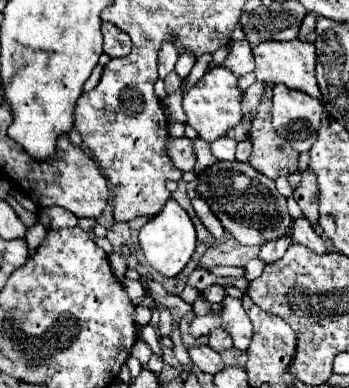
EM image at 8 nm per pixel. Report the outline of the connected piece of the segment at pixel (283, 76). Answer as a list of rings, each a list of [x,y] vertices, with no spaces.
[[[298,39],[272,41],[272,43],[260,43],[252,51],[254,51],[254,61],[256,61],[254,75],[256,75],[258,81],[282,83],[282,85],[286,85],[290,89],[304,91],[310,97],[316,97],[316,99],[322,101],[322,93],[320,93],[320,87],[318,87],[318,81],[316,81],[316,73],[314,73],[316,55],[314,55],[314,45],[312,43],[304,43],[304,41],[298,41]]]

